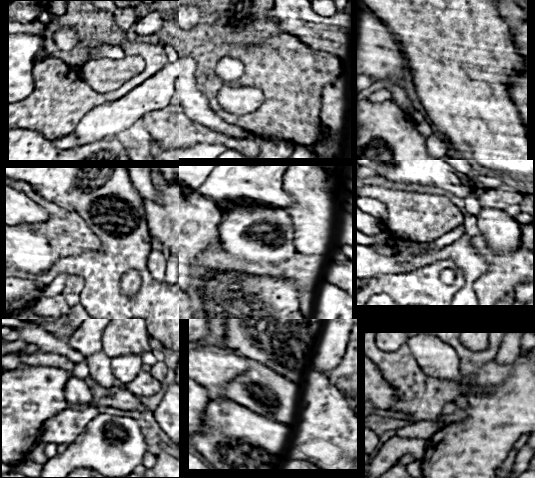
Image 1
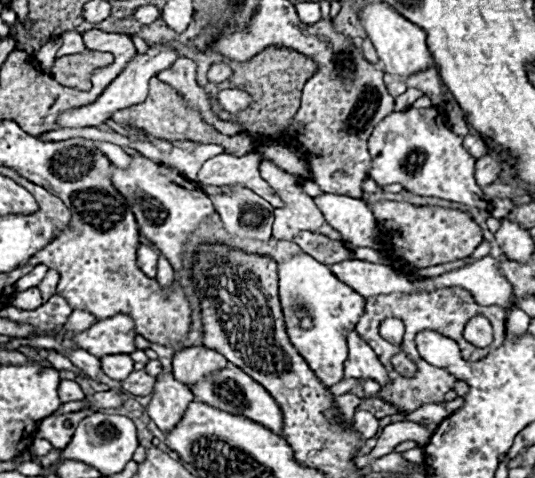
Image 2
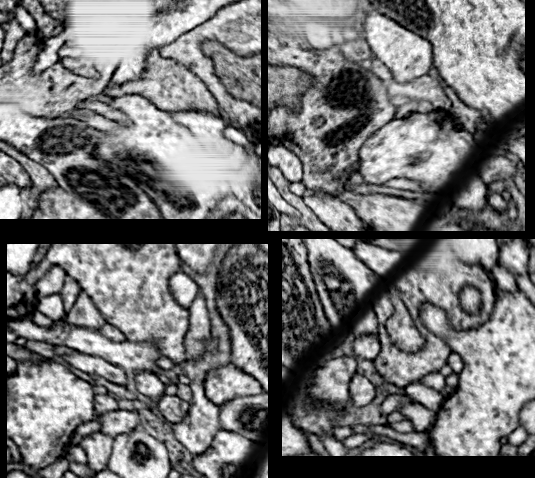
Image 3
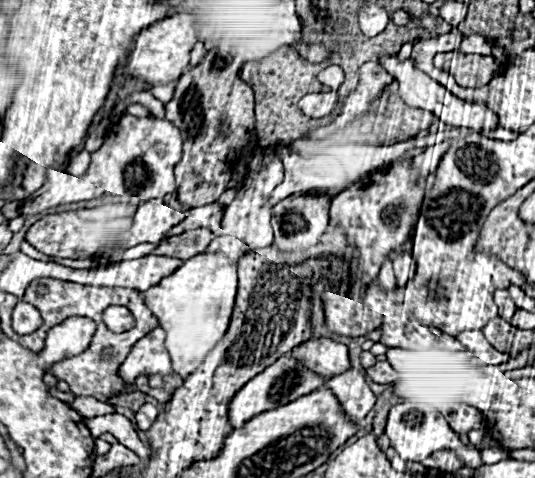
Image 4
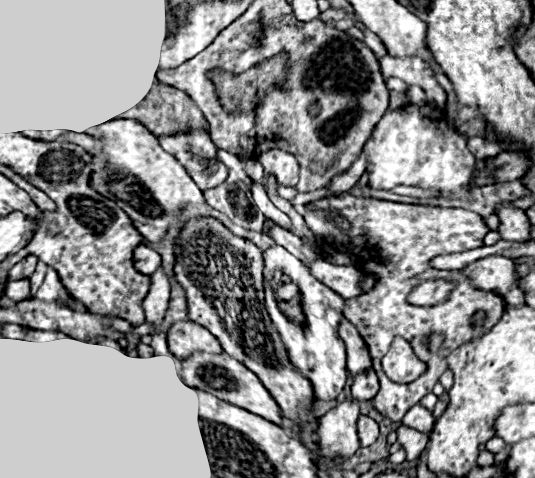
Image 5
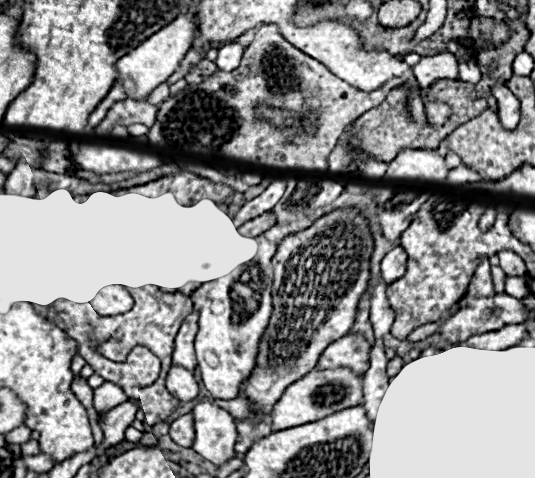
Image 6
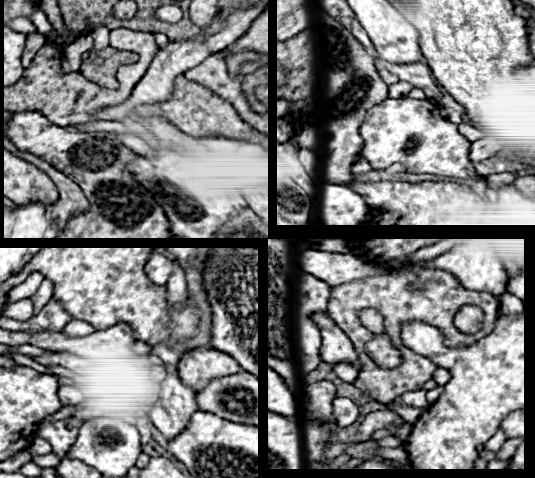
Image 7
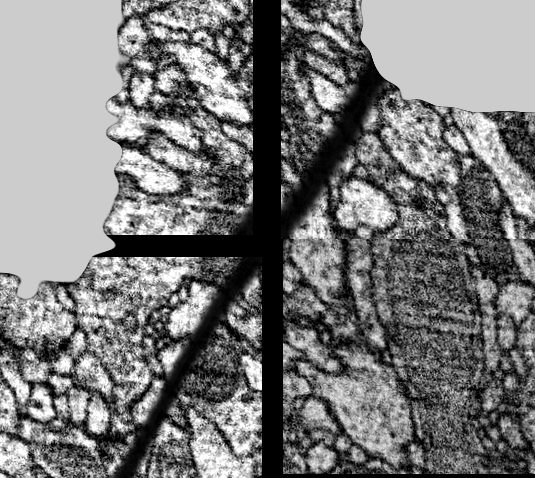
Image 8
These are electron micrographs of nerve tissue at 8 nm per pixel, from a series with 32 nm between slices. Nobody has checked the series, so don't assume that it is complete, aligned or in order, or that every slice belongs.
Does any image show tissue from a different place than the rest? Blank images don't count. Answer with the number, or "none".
8

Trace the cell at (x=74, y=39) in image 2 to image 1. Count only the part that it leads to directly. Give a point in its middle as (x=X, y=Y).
(x=104, y=51)

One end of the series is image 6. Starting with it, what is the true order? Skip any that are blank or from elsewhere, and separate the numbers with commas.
6, 5, 3, 7, 2, 4, 1

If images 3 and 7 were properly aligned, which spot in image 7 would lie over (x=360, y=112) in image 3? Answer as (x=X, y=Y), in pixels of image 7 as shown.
(x=351, y=83)

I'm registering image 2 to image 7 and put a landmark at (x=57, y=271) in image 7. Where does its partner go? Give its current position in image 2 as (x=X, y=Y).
(x=61, y=263)

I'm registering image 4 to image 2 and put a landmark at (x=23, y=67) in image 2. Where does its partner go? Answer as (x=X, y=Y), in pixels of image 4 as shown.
(x=525, y=66)

